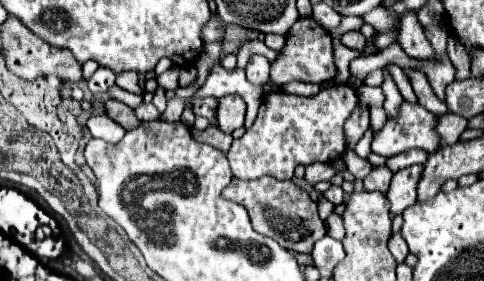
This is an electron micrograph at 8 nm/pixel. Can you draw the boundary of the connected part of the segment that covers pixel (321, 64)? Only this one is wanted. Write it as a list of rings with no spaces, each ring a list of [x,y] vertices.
[[[299,18],[287,32],[285,46],[279,50],[277,60],[271,64],[271,82],[283,86],[287,82],[315,82],[323,84],[333,80],[335,64],[333,64],[333,48],[331,34],[321,28],[313,18]]]

